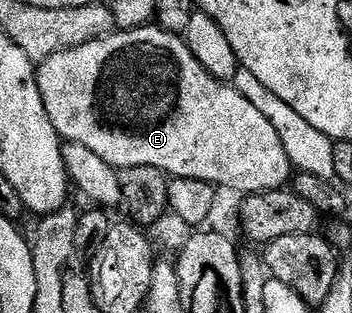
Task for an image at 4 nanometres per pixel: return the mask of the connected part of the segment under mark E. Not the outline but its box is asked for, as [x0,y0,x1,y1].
[37,27,292,195]

